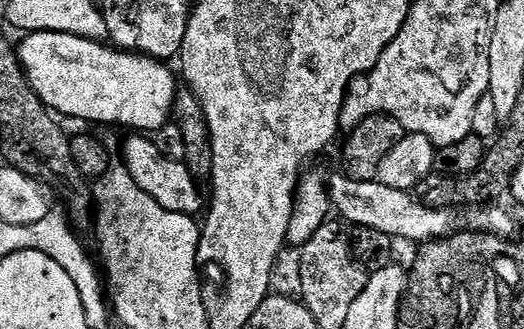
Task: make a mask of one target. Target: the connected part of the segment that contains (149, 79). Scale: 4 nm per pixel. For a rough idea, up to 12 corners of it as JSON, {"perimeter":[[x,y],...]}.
{"perimeter":[[31,32],[19,59],[54,113],[156,134],[168,63],[76,32]]}

